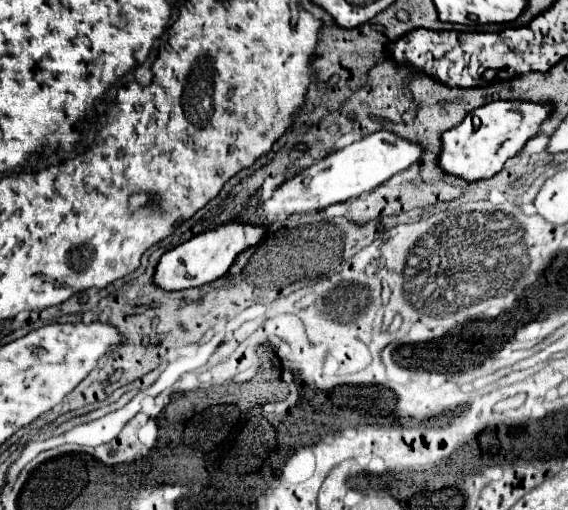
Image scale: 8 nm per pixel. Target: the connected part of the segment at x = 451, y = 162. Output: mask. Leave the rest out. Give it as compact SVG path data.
M492 101L466 115L466 119L442 133L442 151L438 155L438 167L448 173L474 183L478 179L490 179L496 175L504 161L514 157L528 139L538 131L538 125L550 115L550 105L528 101Z

